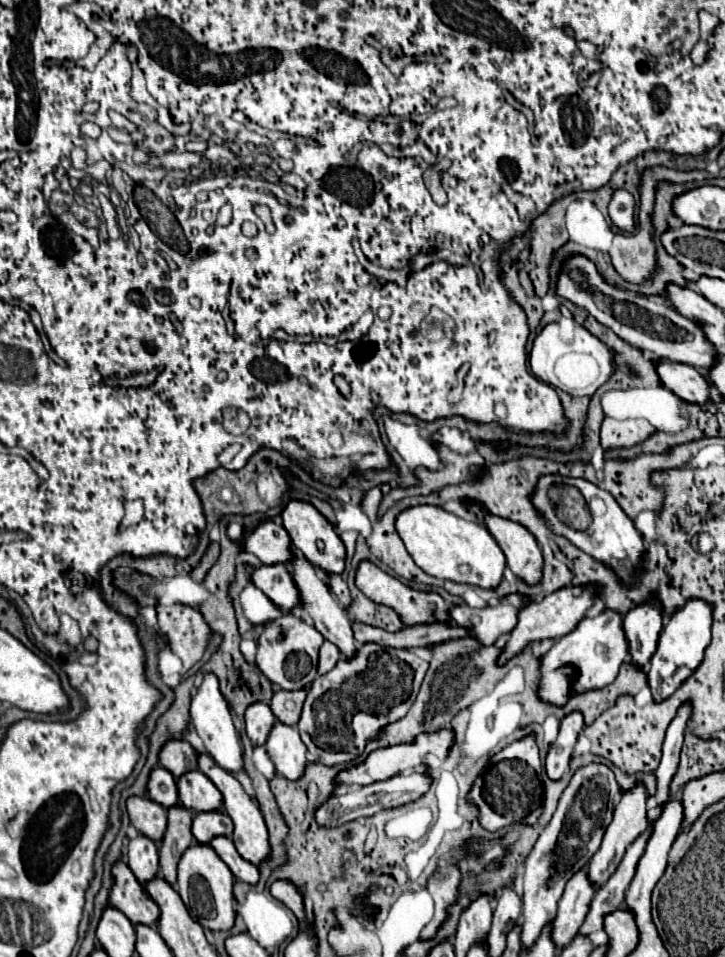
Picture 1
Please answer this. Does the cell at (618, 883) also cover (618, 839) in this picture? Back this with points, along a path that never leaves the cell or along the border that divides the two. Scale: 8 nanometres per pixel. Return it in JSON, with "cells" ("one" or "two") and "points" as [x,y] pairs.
{"cells":"two","points":[[597,886],[603,885],[610,879],[618,868],[620,861],[624,858],[626,849],[650,827]]}

